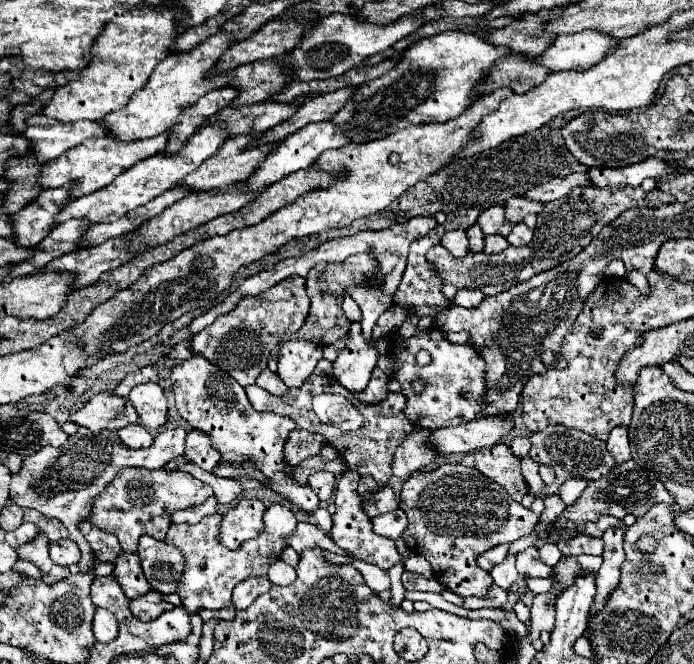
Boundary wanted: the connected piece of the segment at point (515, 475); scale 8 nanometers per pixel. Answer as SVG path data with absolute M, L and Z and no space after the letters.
M497 444L481 452L471 452L463 456L461 464L481 470L487 478L501 484L515 502L521 502L521 498L527 492L527 484L519 468L519 458L511 452L507 444Z

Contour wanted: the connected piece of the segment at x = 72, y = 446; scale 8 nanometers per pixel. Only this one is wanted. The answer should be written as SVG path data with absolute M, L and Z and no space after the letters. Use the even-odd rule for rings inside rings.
M163 426L149 448L133 450L127 448L119 438L117 432L91 432L89 428L81 428L77 434L69 436L65 446L53 448L45 446L33 456L23 458L23 468L13 474L11 480L11 500L19 504L21 508L33 508L39 510L45 516L59 518L65 528L69 530L69 538L81 550L81 562L79 570L87 570L93 564L91 556L91 546L85 540L85 536L79 532L79 522L89 520L91 510L93 510L93 500L97 494L107 488L107 484L121 472L121 468L163 468L171 458L181 456L185 448L185 428L173 428L173 426ZM31 486L37 486L39 492L33 492Z

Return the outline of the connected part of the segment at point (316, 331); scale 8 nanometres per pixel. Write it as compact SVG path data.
M355 254L341 264L317 264L305 278L307 296L311 300L309 316L307 316L305 324L297 332L285 336L285 340L307 338L309 342L317 342L319 346L327 346L327 344L333 344L335 340L343 338L349 332L349 320L341 312L341 300L343 300L343 294L347 290L345 286L365 284L369 280L369 276L373 274L373 266L375 264L373 264L373 258L369 254Z

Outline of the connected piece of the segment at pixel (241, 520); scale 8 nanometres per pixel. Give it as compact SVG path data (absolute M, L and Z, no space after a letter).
M239 500L231 510L223 514L219 542L229 550L239 550L249 538L255 538L263 530L265 504L261 500Z

